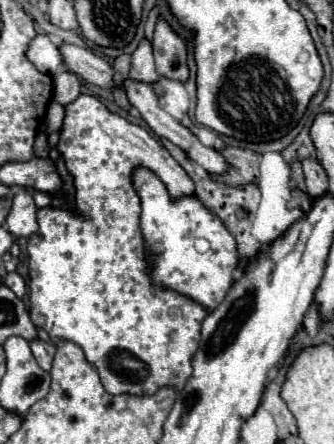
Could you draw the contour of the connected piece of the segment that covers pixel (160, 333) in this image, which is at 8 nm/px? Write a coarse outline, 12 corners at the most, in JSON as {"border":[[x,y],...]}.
{"border":[[96,97],[38,209],[30,319],[110,395],[182,391],[206,309],[156,289],[132,171],[194,183]]}

